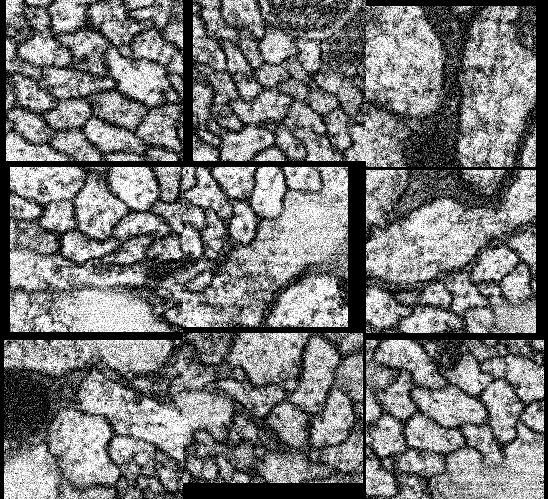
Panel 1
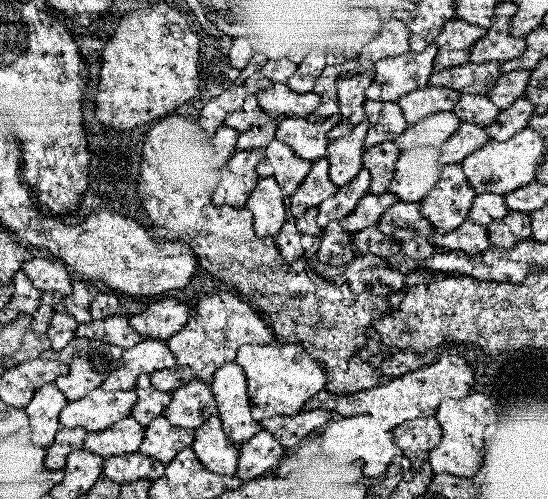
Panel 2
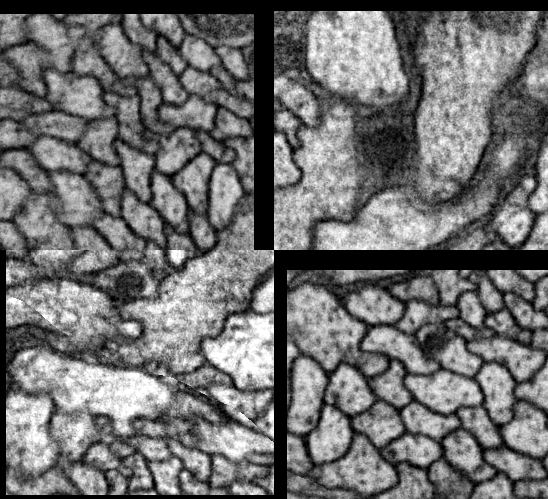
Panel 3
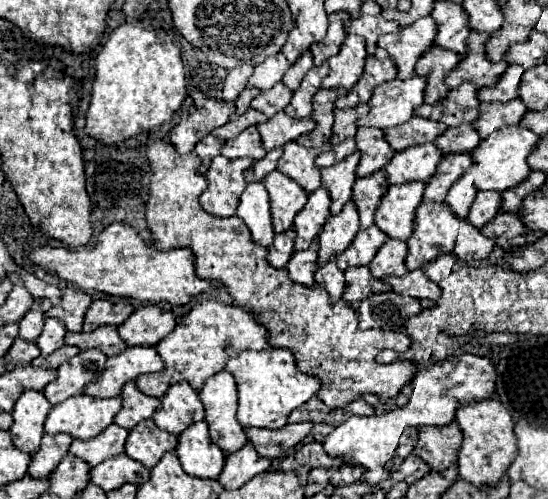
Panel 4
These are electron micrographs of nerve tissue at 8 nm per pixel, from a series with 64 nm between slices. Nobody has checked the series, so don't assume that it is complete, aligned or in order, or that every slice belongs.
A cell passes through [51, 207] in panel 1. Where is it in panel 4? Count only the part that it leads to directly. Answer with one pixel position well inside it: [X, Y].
[486, 206]

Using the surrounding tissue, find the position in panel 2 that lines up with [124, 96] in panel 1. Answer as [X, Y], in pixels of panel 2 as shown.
[422, 90]

